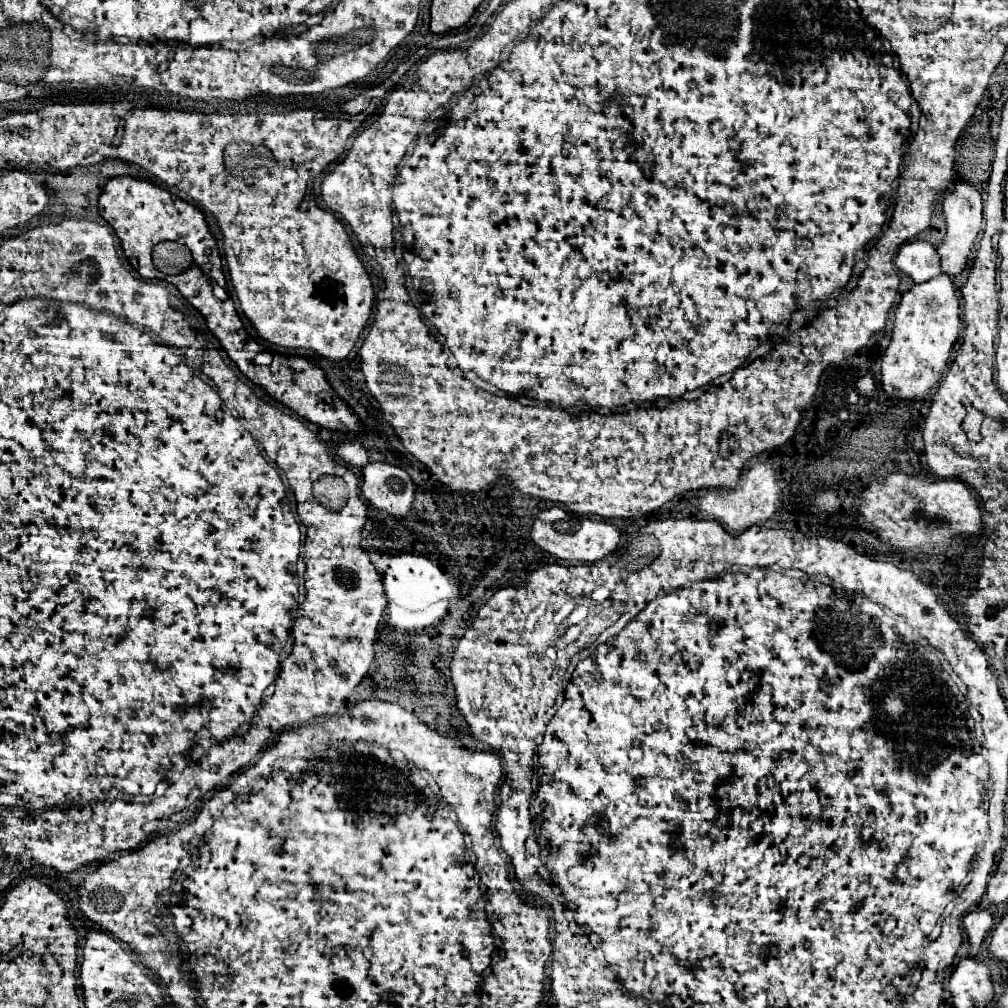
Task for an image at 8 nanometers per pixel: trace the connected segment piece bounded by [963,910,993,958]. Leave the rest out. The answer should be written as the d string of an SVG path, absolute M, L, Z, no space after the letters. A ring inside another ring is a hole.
M973 910L963 918L963 926L967 930L969 936L969 944L971 944L971 952L969 956L975 958L979 954L979 946L985 938L985 934L991 930L993 926L993 916L987 910Z

